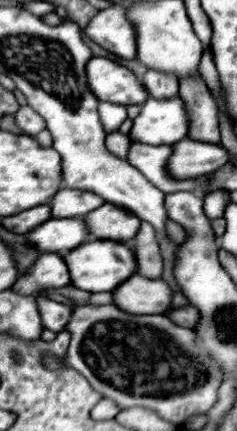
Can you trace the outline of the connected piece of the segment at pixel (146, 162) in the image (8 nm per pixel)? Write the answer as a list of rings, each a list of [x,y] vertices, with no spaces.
[[[132,143],[128,161],[164,193],[204,189],[204,183],[206,183],[204,177],[196,177],[196,179],[188,179],[188,181],[172,181],[172,177],[164,171],[164,165],[166,165],[166,159],[170,157],[170,153],[172,153],[170,145],[152,147],[152,145],[142,145],[142,143]]]

